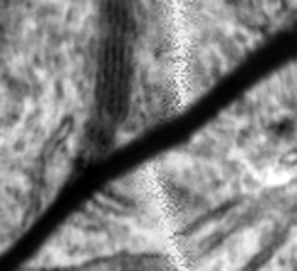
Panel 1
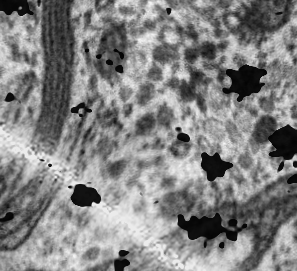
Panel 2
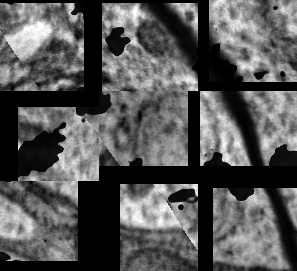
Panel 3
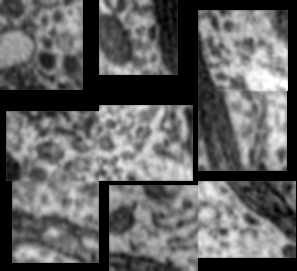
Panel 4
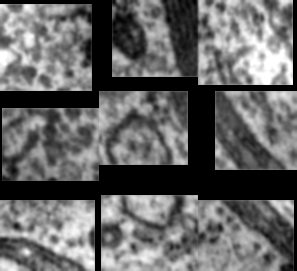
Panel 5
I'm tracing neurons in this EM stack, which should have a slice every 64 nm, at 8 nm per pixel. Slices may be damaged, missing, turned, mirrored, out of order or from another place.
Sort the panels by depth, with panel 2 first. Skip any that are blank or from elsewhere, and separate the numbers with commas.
2, 1, 4, 5, 3

